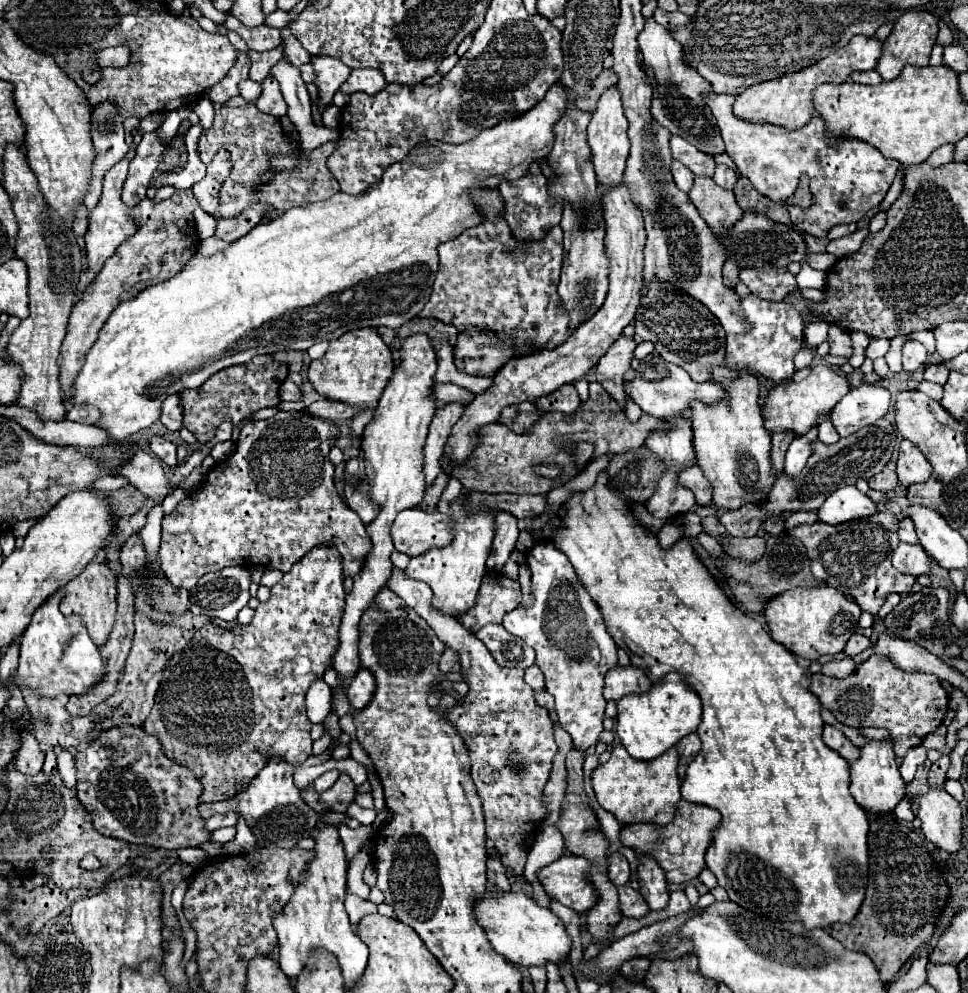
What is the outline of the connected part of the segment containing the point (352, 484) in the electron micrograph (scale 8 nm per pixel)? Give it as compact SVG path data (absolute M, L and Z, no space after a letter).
M362 456L350 458L346 462L344 476L346 476L346 498L348 498L348 506L362 518L364 524L370 524L378 516L380 508L368 496L370 482L368 482L368 478L364 474L364 458Z

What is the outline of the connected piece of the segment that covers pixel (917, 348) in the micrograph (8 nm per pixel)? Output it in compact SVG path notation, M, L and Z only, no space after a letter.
M914 340L904 342L904 346L902 346L902 368L904 370L914 372L914 370L922 368L926 358L928 358L928 350L924 348L924 344L914 342Z

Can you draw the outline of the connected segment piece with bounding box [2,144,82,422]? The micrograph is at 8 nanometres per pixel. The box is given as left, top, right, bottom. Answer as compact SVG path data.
M6 144L4 152L4 178L2 186L10 196L16 220L18 220L18 238L14 254L28 266L28 298L30 314L24 318L18 328L12 332L6 354L12 364L18 364L24 372L22 386L16 398L16 406L28 408L38 414L42 422L62 422L66 420L66 408L62 406L62 390L58 382L58 356L60 346L66 334L68 316L74 306L76 284L80 278L80 246L72 228L62 222L48 206L44 206L38 180L30 170L24 150L16 144Z

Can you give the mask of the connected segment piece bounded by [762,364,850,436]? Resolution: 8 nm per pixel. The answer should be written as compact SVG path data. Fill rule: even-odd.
M818 364L812 368L810 376L802 382L784 382L782 386L774 386L764 402L764 426L766 430L794 430L798 436L806 434L816 426L816 420L824 414L830 414L832 408L850 392L850 384L844 376L840 376L834 368L826 364Z

